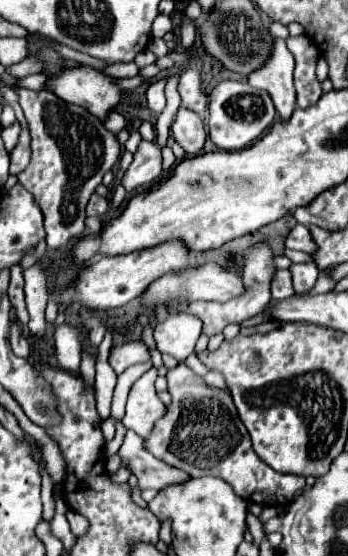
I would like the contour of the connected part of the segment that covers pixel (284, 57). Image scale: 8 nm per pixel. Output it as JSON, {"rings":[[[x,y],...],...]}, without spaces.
{"rings":[[[274,38],[272,50],[266,62],[248,74],[248,84],[260,90],[268,90],[282,120],[288,120],[296,110],[294,92],[294,56],[286,46],[286,40]]]}

